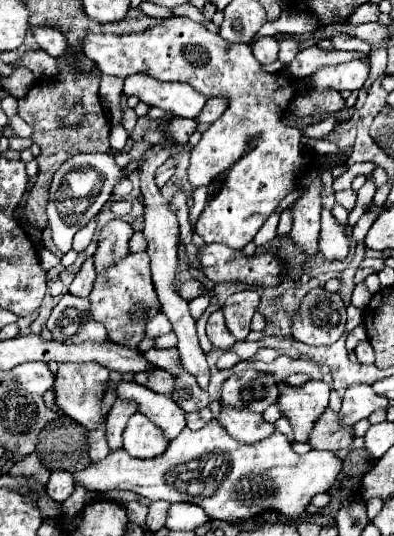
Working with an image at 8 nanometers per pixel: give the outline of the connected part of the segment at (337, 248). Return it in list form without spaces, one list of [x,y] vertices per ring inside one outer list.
[[[323,209],[323,213],[321,213],[319,251],[331,261],[345,259],[347,251],[349,251],[349,241],[345,237],[345,229],[337,223],[337,219],[333,217],[333,213],[329,209]]]

